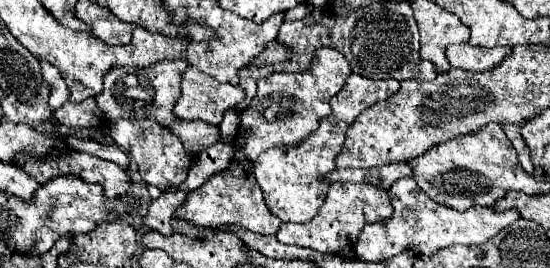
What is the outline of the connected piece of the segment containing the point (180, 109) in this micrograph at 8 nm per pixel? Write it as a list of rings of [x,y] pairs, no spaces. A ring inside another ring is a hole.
[[[194,68],[182,74],[182,94],[174,106],[178,120],[202,120],[210,126],[220,126],[226,108],[244,98],[240,86],[222,84]]]

